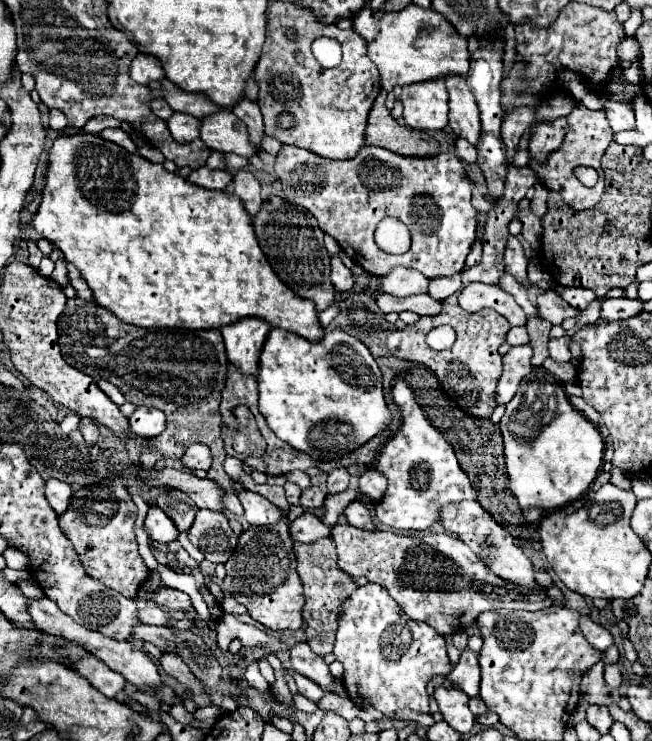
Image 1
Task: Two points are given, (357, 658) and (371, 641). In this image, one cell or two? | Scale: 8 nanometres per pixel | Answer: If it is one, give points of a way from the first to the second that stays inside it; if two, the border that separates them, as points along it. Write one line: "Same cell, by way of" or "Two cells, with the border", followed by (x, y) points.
Same cell, by way of (360, 652)

